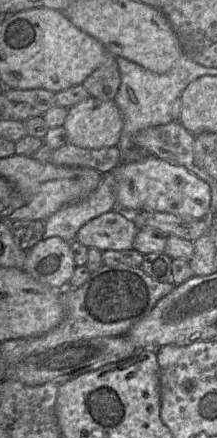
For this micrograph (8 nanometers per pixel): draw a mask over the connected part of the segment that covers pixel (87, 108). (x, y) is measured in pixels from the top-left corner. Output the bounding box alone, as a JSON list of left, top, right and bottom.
[63,97,123,149]

